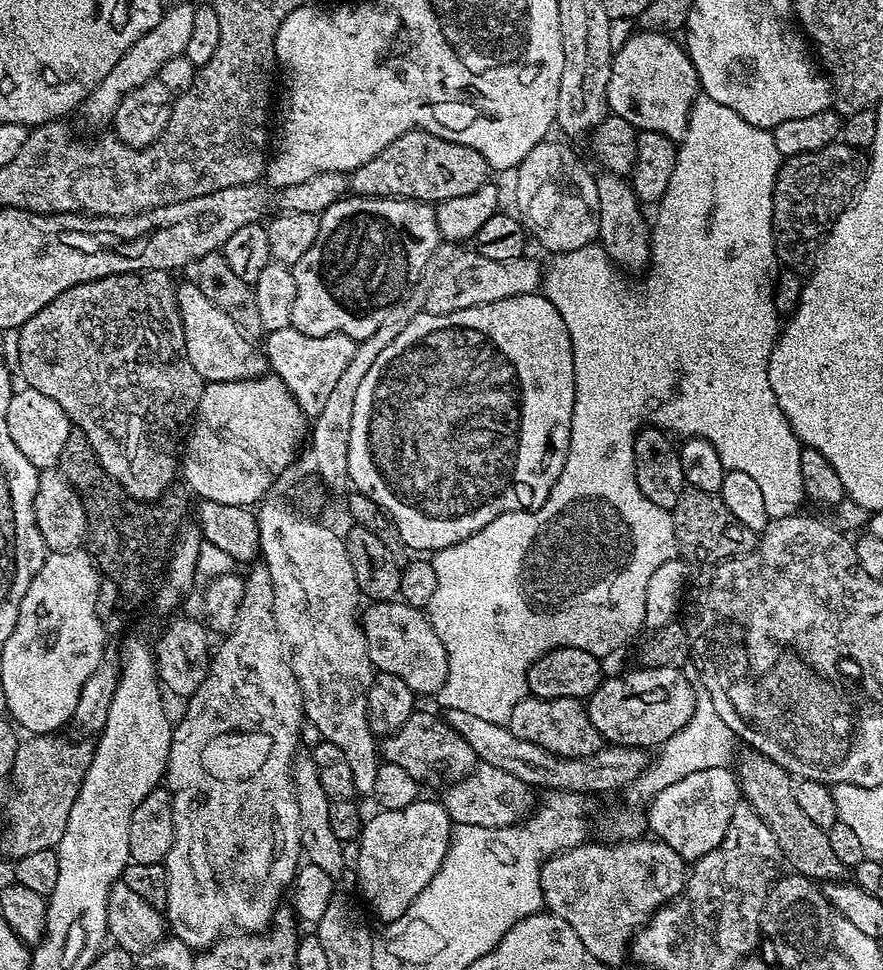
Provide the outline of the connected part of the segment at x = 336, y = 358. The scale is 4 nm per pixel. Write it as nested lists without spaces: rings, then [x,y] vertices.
[[[291,326],[267,333],[264,342],[262,351],[268,361],[269,369],[292,391],[292,395],[297,398],[317,396],[320,404],[329,400],[335,383],[342,375],[342,370],[350,366],[350,358],[354,358],[357,345],[353,337],[341,332],[329,336],[311,336],[302,334]]]

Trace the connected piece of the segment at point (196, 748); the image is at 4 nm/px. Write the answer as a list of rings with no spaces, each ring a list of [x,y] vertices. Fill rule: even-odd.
[[[256,562],[251,565],[252,568],[249,572],[246,572],[244,576],[244,589],[242,590],[242,606],[238,606],[238,618],[236,619],[236,625],[232,627],[232,631],[227,633],[223,637],[224,640],[220,644],[220,649],[215,649],[214,655],[211,657],[208,666],[208,677],[200,683],[198,690],[193,694],[192,697],[187,701],[184,709],[184,716],[180,720],[175,721],[172,730],[172,741],[170,742],[170,754],[168,755],[168,767],[166,769],[166,787],[170,798],[172,799],[172,813],[174,814],[174,842],[170,846],[170,854],[164,859],[162,865],[164,870],[164,881],[168,887],[168,906],[166,909],[166,924],[170,929],[171,935],[175,939],[181,940],[182,943],[193,950],[207,950],[216,943],[217,940],[221,939],[225,934],[231,933],[235,930],[240,934],[260,934],[265,931],[273,923],[276,909],[281,907],[282,901],[280,900],[293,886],[293,880],[296,878],[297,869],[302,864],[302,853],[300,851],[300,819],[298,818],[298,802],[296,801],[296,784],[292,780],[292,773],[294,771],[294,765],[292,765],[292,759],[296,756],[296,743],[300,740],[300,727],[305,727],[306,717],[304,715],[304,699],[300,693],[300,687],[296,681],[296,675],[292,669],[292,662],[288,659],[288,649],[284,647],[284,640],[280,636],[278,626],[274,622],[274,586],[270,582],[270,570],[263,562]]]

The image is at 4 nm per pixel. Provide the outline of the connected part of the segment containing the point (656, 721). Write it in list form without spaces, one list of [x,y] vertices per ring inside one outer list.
[[[640,668],[624,677],[601,679],[598,690],[586,700],[588,717],[601,741],[645,750],[655,749],[678,734],[690,722],[695,705],[694,684],[676,668]]]

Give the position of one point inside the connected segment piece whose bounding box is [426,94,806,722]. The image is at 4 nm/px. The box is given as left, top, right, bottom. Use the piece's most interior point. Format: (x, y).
(685, 352)

